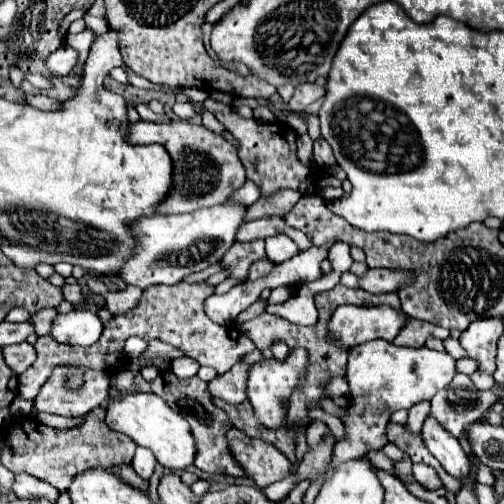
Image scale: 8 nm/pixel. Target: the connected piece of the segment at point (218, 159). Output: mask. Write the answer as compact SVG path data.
M141 120L137 124L131 124L129 132L131 144L163 144L173 158L175 186L169 198L161 204L161 214L183 214L221 204L245 182L245 170L237 156L237 148L205 126L191 124L187 120L173 120L169 124Z

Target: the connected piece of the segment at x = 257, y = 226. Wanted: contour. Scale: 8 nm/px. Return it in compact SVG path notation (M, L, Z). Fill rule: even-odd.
M279 216L259 218L259 220L253 220L247 226L243 226L237 232L237 240L247 242L247 240L253 240L253 238L267 238L267 236L273 236L273 234L285 230L285 226L287 226L285 220L279 218Z

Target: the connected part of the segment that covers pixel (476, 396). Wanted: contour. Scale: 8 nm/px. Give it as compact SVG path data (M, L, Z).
M457 372L447 388L437 392L431 400L431 416L435 416L455 438L463 430L481 418L501 396L493 390L477 390L467 374Z

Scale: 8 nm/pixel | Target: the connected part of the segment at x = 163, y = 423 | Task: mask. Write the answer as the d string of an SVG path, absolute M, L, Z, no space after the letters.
M111 386L107 394L107 416L105 422L111 430L123 432L131 436L137 444L147 446L153 450L157 462L161 466L173 468L173 470L183 470L193 464L195 460L195 442L189 430L189 424L181 414L177 414L169 404L153 394L153 392L121 392L119 388Z

